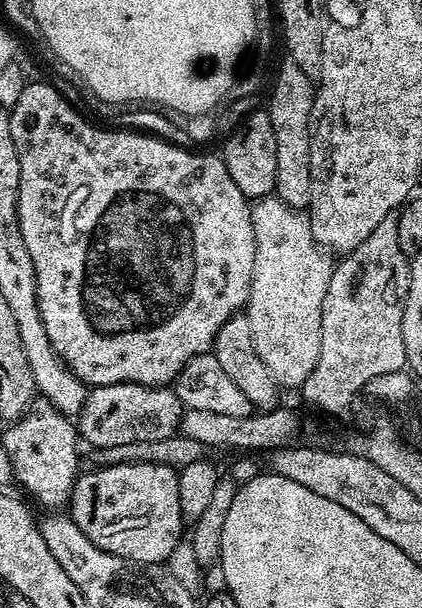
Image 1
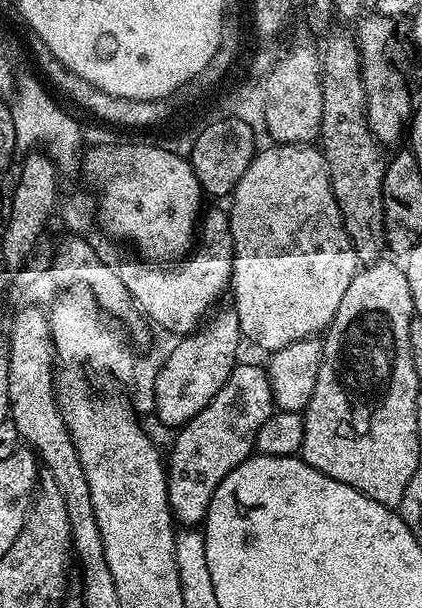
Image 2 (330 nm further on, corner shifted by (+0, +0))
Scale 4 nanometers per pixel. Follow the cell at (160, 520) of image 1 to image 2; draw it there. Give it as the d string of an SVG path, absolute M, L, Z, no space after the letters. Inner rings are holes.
M237 363L226 386L214 394L210 403L188 424L175 433L171 441L172 457L167 457L168 504L172 515L184 526L200 526L208 514L214 490L234 470L253 455L256 432L269 423L274 411L272 387L268 373L256 364Z

